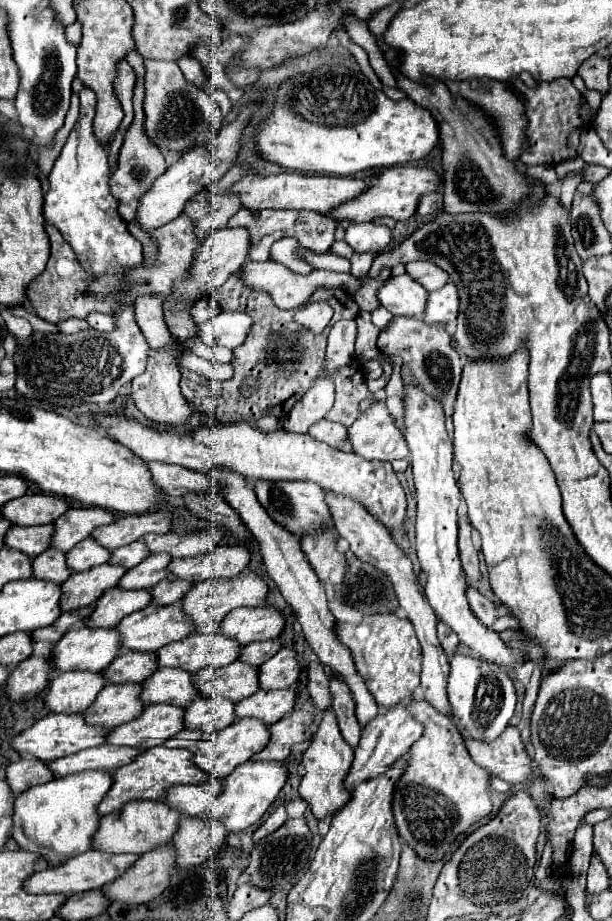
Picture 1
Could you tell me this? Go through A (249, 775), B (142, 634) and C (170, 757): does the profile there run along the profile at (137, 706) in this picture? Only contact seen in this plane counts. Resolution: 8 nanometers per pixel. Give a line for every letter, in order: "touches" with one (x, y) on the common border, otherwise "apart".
A: apart
B: apart
C: apart

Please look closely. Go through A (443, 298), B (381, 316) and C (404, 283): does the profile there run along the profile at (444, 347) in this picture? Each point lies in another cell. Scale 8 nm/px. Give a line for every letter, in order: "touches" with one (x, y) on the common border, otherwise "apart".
A: touches (432, 323)
B: touches (388, 324)
C: touches (407, 316)

